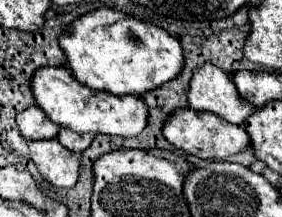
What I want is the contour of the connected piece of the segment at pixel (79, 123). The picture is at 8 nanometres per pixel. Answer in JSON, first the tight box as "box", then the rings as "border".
{"box":[32,67,148,137],"border":[[[40,67],[32,77],[32,93],[36,105],[48,113],[60,127],[76,133],[104,133],[118,137],[136,137],[148,123],[148,107],[140,97],[116,97],[92,91],[76,81],[70,67]]]}

